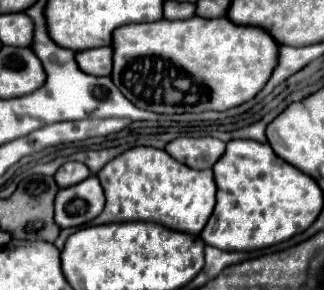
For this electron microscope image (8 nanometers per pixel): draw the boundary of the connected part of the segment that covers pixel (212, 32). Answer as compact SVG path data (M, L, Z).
M192 17L188 21L160 19L154 23L130 23L114 33L112 49L116 53L114 69L110 75L114 85L136 107L164 115L226 111L238 107L254 99L264 89L280 57L280 43L272 35L268 35L268 31L264 31L262 27L236 25L228 17L222 19Z

